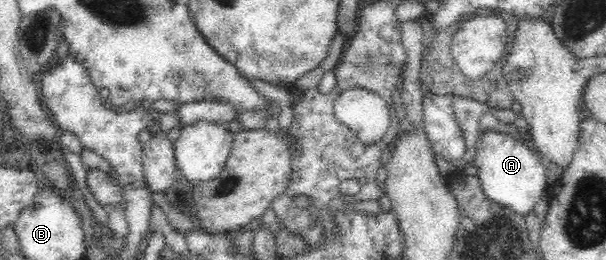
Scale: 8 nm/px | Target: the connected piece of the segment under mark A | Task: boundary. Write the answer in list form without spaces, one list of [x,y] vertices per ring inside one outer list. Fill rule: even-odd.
[[[481,128],[473,164],[478,168],[478,179],[487,198],[496,204],[503,204],[513,213],[528,216],[533,212],[543,192],[549,187],[546,181],[547,164],[538,155],[535,150],[529,150],[523,141],[497,130]]]

